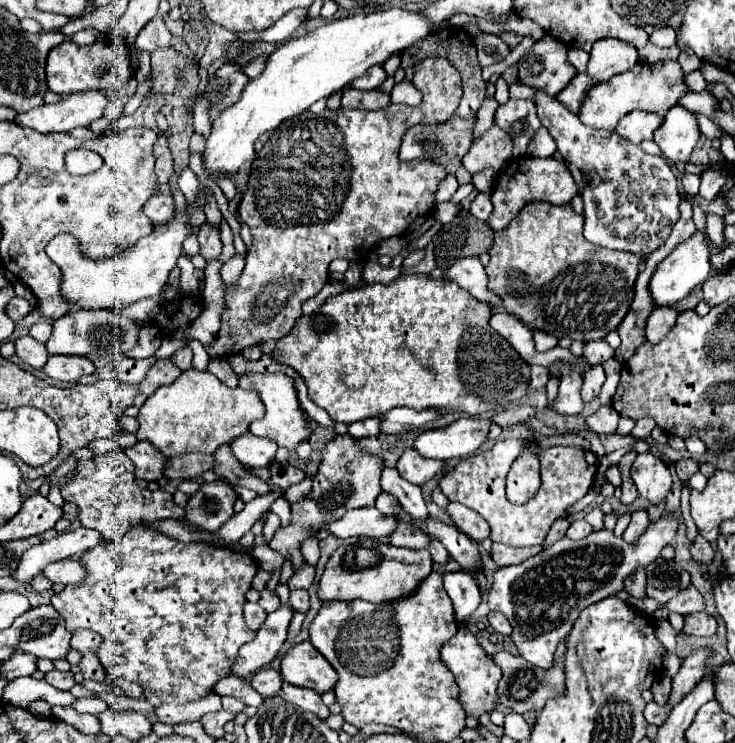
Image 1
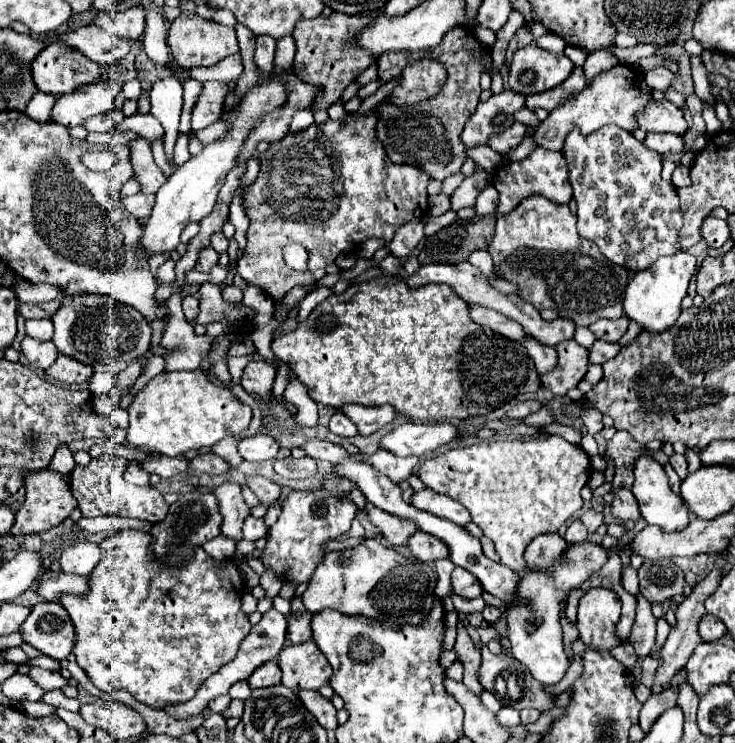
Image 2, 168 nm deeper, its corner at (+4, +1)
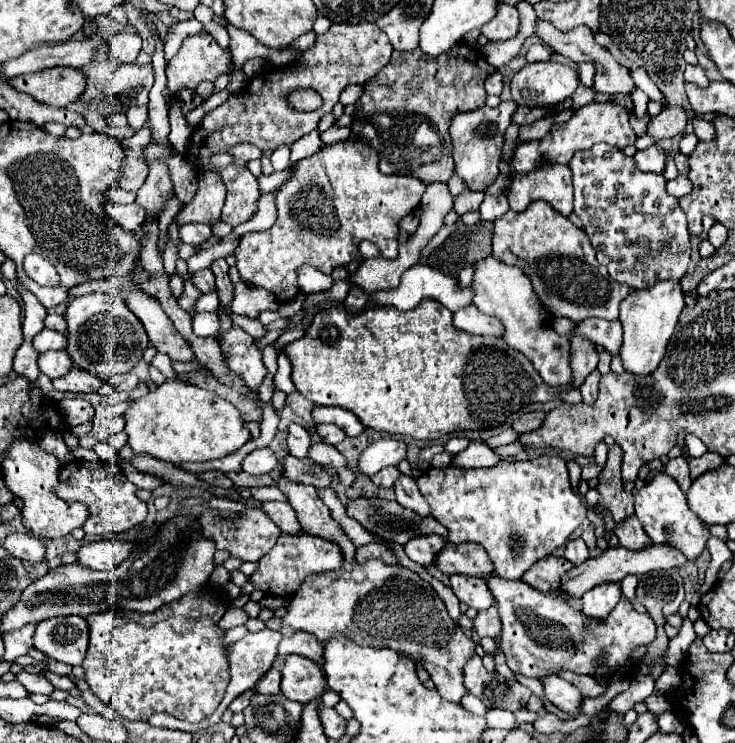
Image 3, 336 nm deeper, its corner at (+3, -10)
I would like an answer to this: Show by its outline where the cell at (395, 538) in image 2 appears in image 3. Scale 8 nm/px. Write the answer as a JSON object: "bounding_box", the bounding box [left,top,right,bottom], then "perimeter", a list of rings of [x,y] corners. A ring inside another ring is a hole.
{"bounding_box":[403,535,445,565],"perimeter":[[[415,535],[415,539],[403,545],[403,549],[411,561],[419,565],[431,565],[443,545],[445,541],[439,535]]]}

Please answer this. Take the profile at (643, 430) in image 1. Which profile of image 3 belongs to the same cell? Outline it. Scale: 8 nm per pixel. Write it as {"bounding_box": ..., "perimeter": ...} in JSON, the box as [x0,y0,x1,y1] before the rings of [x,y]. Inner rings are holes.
{"bounding_box":[597,443,633,523],"perimeter":[[[613,443],[609,447],[607,463],[599,475],[599,487],[597,487],[601,493],[599,505],[611,511],[615,523],[633,515],[633,493],[627,493],[621,481],[621,457],[623,457],[621,447]]]}

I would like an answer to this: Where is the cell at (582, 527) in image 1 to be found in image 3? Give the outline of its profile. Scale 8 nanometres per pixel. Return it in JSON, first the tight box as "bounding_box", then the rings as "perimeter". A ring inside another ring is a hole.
{"bounding_box":[565,537,589,565],"perimeter":[[[577,537],[577,539],[573,539],[573,541],[567,543],[565,559],[569,559],[575,565],[579,565],[579,563],[583,563],[583,561],[589,559],[589,549],[587,549],[587,545],[585,545],[585,541],[581,537]]]}

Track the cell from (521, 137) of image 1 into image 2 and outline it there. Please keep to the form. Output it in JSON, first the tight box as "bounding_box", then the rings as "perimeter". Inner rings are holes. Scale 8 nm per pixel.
{"bounding_box":[460,90,524,150],"perimeter":[[[502,90],[490,100],[478,102],[476,110],[470,114],[460,134],[460,140],[466,146],[466,150],[478,146],[478,140],[484,138],[488,144],[490,136],[504,132],[514,122],[512,114],[520,108],[524,108],[524,96],[518,96],[518,92],[512,90]]]}

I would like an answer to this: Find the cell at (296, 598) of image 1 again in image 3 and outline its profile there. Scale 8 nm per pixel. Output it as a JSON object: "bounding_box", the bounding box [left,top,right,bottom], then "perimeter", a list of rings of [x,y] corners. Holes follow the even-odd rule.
{"bounding_box":[279,631,323,663],"perimeter":[[[295,631],[295,635],[287,635],[279,643],[279,661],[283,661],[287,655],[303,655],[315,663],[323,663],[323,645],[305,631]]]}

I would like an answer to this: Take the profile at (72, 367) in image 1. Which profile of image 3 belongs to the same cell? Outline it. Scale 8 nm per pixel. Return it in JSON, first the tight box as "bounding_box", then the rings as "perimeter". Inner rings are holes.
{"bounding_box":[53,369,101,393],"perimeter":[[[71,369],[67,375],[59,377],[53,381],[53,387],[57,391],[71,391],[71,393],[93,393],[99,391],[101,381],[97,377],[93,377],[87,371],[81,369]]]}

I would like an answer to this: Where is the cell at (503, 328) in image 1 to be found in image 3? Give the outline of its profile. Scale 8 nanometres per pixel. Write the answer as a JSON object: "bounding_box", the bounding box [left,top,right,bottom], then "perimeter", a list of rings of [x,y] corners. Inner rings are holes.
{"bounding_box":[453,305,503,337],"perimeter":[[[475,305],[459,309],[453,315],[453,325],[471,335],[503,337],[503,323],[499,323],[499,319],[495,319],[491,315],[483,315],[483,311],[479,311]]]}

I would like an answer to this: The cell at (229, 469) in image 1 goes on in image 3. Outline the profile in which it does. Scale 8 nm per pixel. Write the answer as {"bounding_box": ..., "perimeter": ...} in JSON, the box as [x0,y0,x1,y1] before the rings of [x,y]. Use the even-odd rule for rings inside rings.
{"bounding_box":[261,501,299,533],"perimeter":[[[265,501],[261,503],[261,509],[269,515],[269,519],[285,533],[299,533],[299,521],[295,519],[295,511],[291,511],[291,505],[279,503],[279,501]]]}

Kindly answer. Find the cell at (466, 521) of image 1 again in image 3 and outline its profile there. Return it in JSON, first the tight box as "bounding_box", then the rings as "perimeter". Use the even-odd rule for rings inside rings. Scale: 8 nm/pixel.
{"bounding_box":[395,475,433,517],"perimeter":[[[401,475],[395,483],[395,495],[397,495],[397,501],[403,507],[407,507],[409,511],[415,511],[417,515],[423,515],[423,517],[433,517],[431,507],[427,507],[427,501],[421,495],[421,491],[417,489],[415,479],[411,479],[407,475]]]}

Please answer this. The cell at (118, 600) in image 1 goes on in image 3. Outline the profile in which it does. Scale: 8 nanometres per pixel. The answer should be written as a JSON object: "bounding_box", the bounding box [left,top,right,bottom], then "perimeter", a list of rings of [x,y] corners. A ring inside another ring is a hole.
{"bounding_box":[81,585,229,723],"perimeter":[[[205,585],[153,613],[111,609],[87,615],[89,649],[81,663],[89,689],[119,715],[147,721],[153,713],[169,713],[199,723],[223,699],[229,667],[225,631],[217,625],[227,611],[219,587]]]}

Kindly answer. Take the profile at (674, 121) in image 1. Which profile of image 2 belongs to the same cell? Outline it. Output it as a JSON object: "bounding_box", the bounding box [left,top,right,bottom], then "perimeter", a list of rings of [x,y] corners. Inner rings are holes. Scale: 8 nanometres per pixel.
{"bounding_box":[644,134,682,156],"perimeter":[[[648,134],[644,138],[644,146],[662,154],[662,156],[668,156],[668,154],[682,154],[682,136],[678,134]]]}

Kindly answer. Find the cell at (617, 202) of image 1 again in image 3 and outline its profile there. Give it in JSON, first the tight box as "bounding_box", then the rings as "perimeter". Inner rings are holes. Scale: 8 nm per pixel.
{"bounding_box":[569,143,691,289],"perimeter":[[[599,143],[587,151],[577,151],[569,167],[573,171],[575,213],[583,221],[583,231],[587,233],[593,249],[597,251],[599,263],[607,267],[609,275],[615,281],[625,283],[631,289],[645,289],[663,279],[681,279],[687,273],[691,251],[687,219],[677,199],[673,195],[667,195],[667,181],[663,175],[639,171],[633,157],[625,155],[617,147],[607,147],[607,143]]]}

